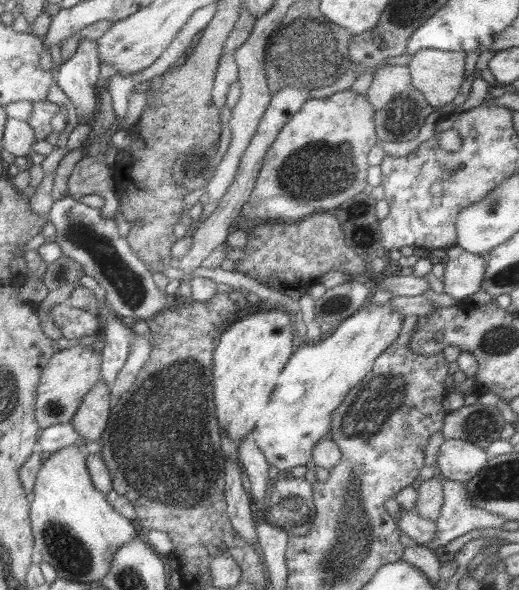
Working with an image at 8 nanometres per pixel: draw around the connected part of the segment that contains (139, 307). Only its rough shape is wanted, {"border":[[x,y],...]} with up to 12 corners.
{"border":[[69,195],[49,216],[62,256],[115,315],[146,321],[164,291],[114,217]]}

